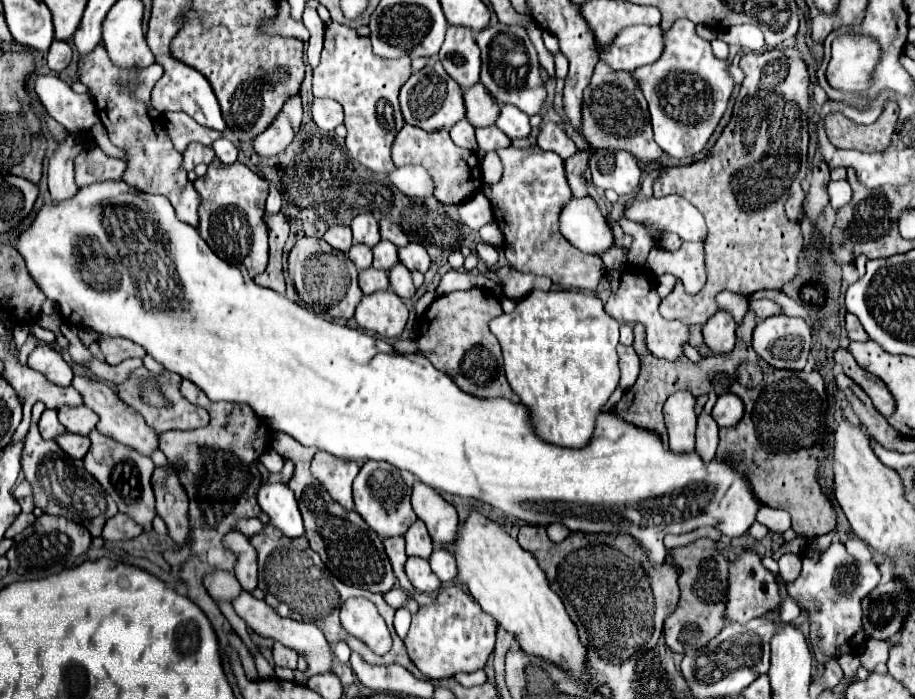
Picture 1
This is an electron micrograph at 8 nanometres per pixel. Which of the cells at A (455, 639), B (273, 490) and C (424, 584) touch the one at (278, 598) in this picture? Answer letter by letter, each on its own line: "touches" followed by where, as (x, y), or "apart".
A: touches (411, 659)
B: touches (285, 535)
C: apart

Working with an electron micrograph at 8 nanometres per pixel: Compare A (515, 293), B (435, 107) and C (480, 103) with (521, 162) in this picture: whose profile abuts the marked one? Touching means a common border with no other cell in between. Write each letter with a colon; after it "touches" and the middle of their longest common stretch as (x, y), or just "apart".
A: touches (533, 273)
B: apart
C: apart

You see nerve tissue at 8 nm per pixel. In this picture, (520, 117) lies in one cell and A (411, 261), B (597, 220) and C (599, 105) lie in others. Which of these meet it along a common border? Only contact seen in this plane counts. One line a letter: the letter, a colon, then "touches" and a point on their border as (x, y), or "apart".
A: apart
B: apart
C: apart

